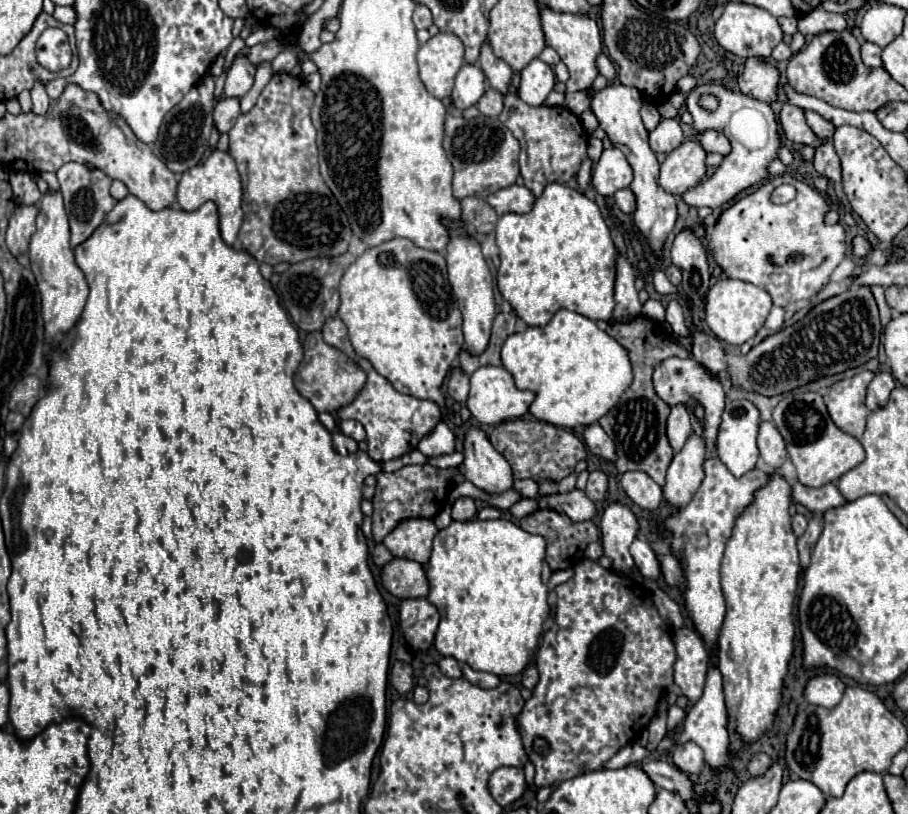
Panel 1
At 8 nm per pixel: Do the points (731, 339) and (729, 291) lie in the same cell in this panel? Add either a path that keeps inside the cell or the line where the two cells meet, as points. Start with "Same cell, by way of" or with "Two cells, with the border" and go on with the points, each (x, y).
Same cell, by way of (730, 315)

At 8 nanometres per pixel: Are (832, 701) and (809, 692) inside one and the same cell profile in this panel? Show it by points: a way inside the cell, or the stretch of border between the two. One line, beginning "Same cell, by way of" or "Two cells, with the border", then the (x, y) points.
Same cell, by way of (821, 695)

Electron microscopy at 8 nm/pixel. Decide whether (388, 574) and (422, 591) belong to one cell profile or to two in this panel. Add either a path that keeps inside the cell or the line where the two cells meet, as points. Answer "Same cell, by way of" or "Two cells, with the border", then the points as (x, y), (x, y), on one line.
Same cell, by way of (403, 581)

